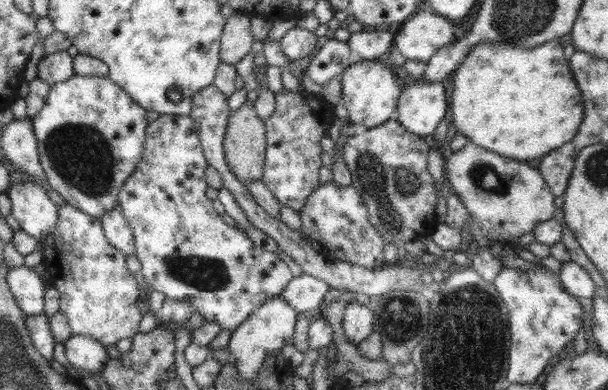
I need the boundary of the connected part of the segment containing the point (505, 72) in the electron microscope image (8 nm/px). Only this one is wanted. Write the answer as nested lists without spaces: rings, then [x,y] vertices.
[[[559,38],[527,49],[506,39],[495,46],[474,46],[452,76],[451,118],[457,131],[476,146],[525,161],[546,157],[549,152],[573,140],[584,117],[584,106],[563,49]]]

